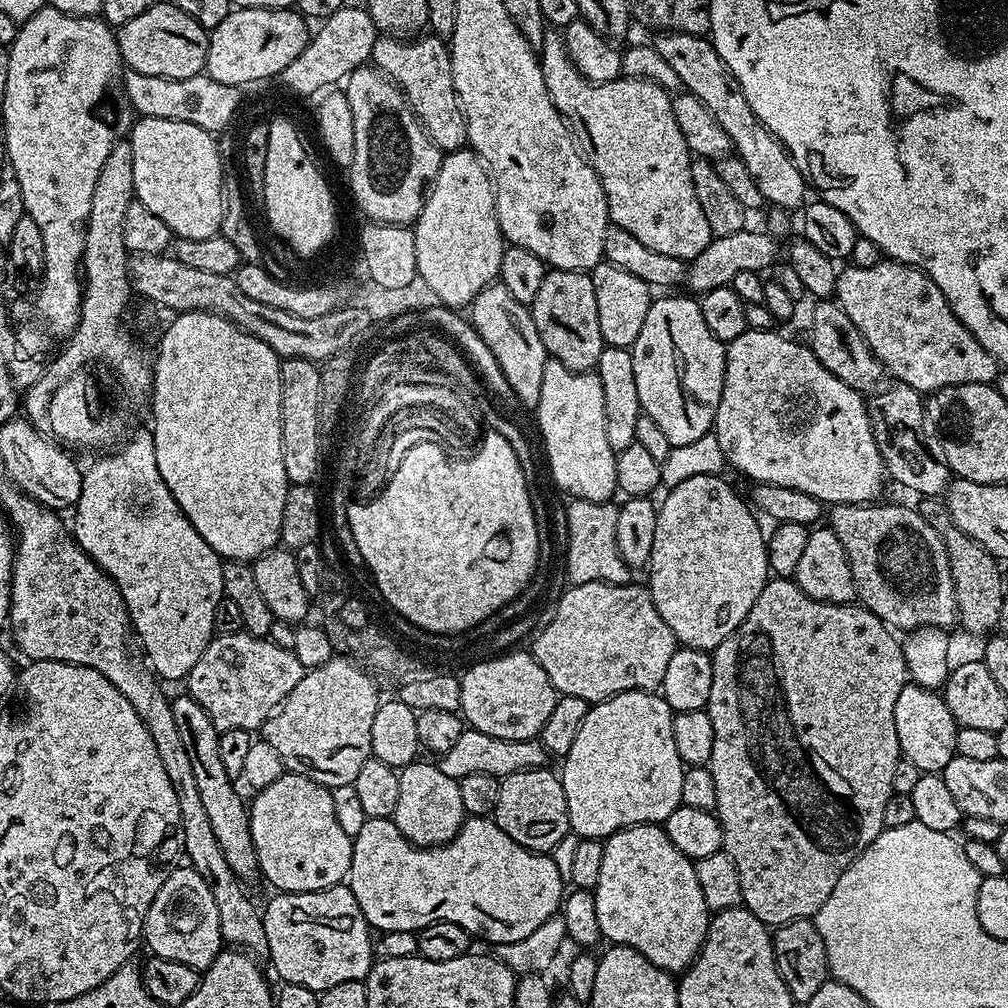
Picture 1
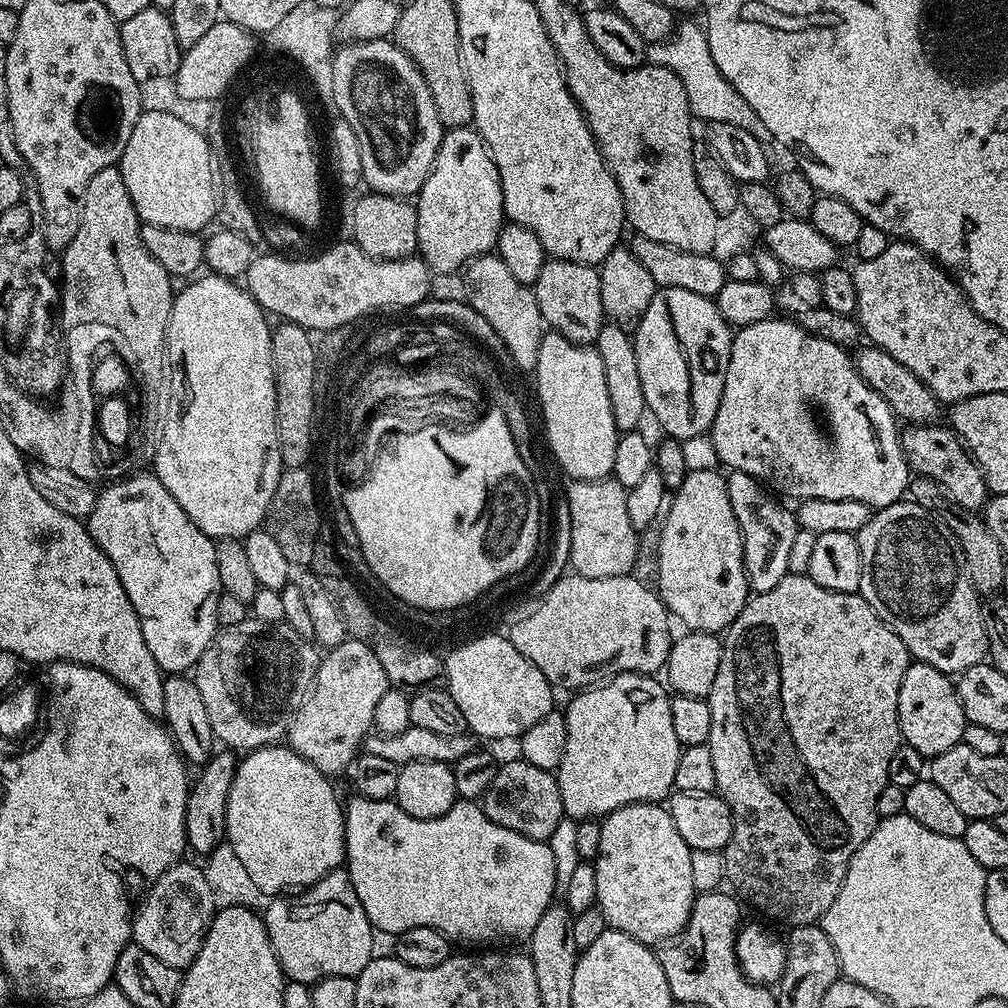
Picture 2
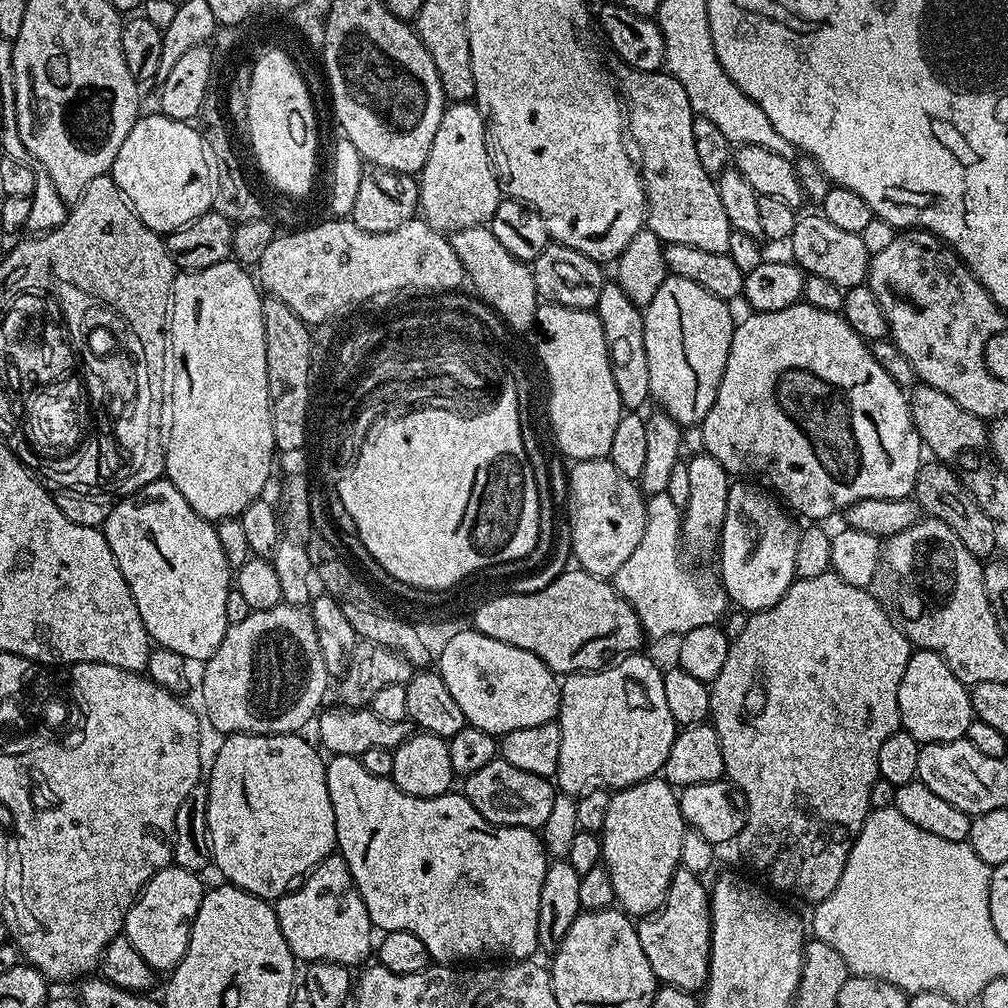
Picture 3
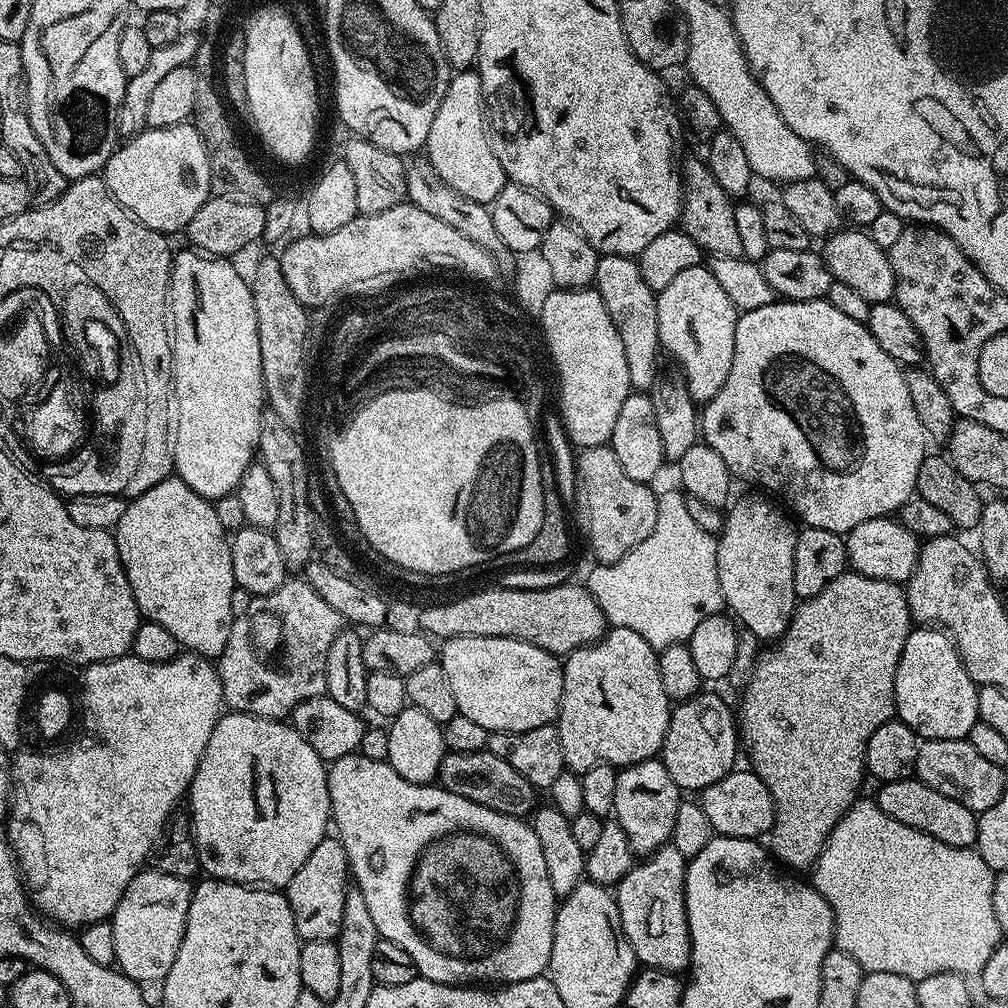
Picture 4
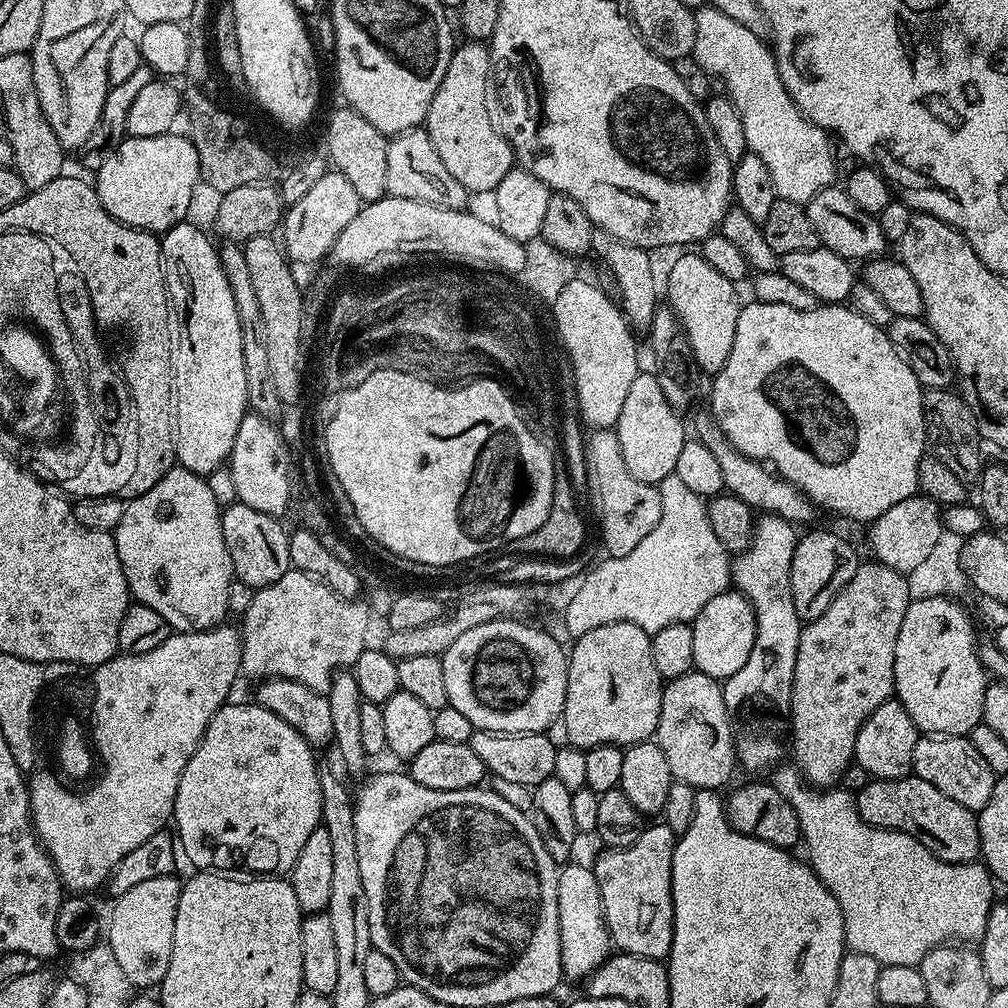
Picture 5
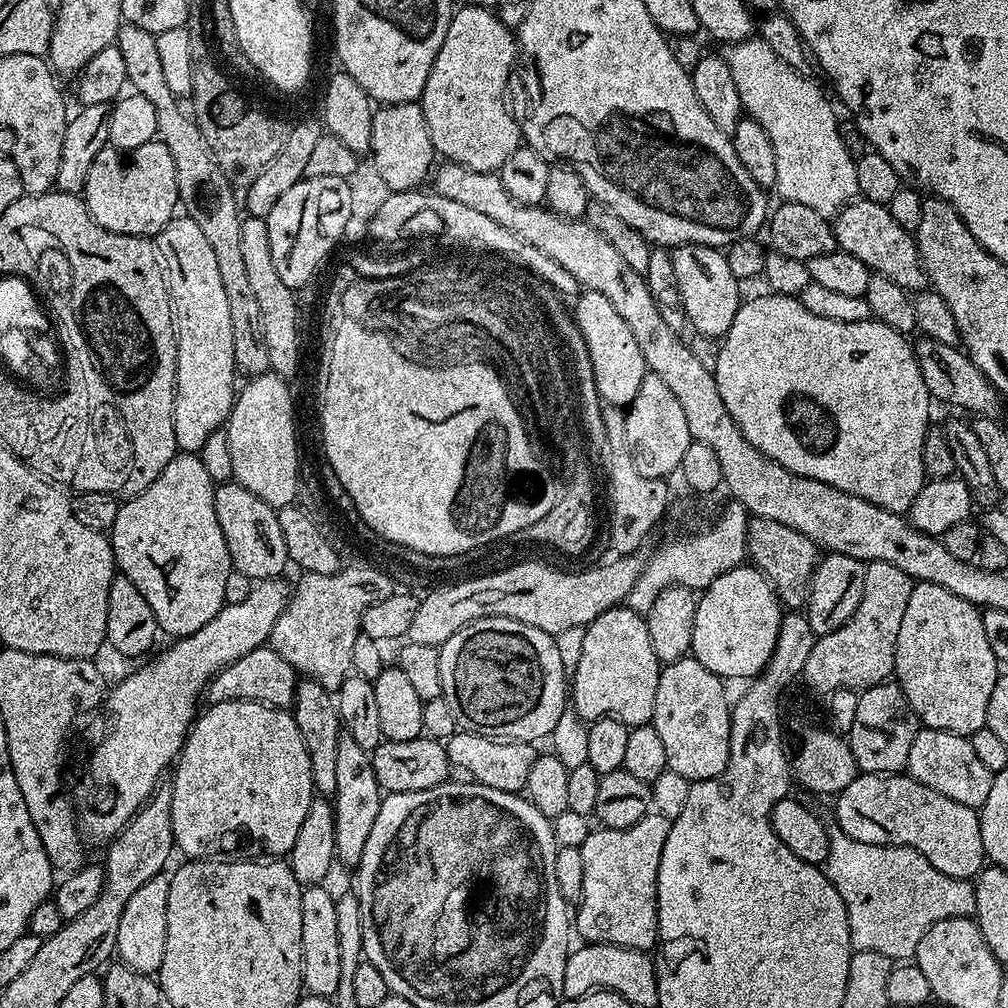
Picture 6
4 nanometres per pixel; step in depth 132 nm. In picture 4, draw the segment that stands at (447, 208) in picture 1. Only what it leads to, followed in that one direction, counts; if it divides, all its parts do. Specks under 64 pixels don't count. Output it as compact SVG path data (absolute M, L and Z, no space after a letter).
M475 70L457 71L448 82L448 94L442 98L438 114L434 114L426 156L432 161L434 170L438 170L442 182L446 182L450 190L462 194L462 198L491 202L504 188L506 177L496 163L496 155L490 150L488 134L489 129L482 126L480 74Z

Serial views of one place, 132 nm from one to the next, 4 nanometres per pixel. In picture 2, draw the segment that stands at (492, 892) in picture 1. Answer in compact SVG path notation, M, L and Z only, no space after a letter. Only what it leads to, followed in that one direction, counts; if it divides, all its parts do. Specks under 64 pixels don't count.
M359 794L343 805L344 809L344 858L350 882L354 882L354 894L358 894L358 902L362 902L362 910L366 910L366 918L377 933L392 932L399 934L406 930L414 930L414 926L430 926L441 932L453 942L465 940L468 944L484 944L480 946L512 946L515 940L527 941L534 934L534 926L538 926L538 918L546 914L548 907L554 903L555 866L554 854L550 854L550 846L543 840L531 840L522 834L514 834L514 830L506 830L506 826L498 826L498 822L490 822L486 818L483 807L479 803L457 799L456 807L446 810L438 818L419 820L406 810L402 810L395 799L375 800Z

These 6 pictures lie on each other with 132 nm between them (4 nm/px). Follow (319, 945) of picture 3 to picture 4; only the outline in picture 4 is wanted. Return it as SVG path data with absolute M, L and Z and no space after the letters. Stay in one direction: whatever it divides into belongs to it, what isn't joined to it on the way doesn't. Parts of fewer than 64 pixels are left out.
M335 835L325 836L318 846L302 862L302 870L290 878L286 895L290 902L290 910L294 914L294 926L298 930L301 941L335 940L342 926L342 910L346 904L346 888L350 884L350 869L346 850Z

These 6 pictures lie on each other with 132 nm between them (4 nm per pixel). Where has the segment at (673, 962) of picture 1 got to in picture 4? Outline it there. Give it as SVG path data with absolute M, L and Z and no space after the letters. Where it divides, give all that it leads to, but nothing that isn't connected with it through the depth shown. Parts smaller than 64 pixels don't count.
M653 758L637 764L629 764L618 771L614 789L612 816L626 830L630 846L637 857L644 858L669 843L674 830L674 817L682 799L682 790L670 778L663 760Z

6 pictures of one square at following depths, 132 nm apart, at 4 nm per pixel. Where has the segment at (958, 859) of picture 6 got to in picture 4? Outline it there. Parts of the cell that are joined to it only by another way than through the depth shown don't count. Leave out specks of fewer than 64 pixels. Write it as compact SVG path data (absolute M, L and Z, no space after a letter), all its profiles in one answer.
M909 778L881 783L874 799L882 811L902 822L902 826L922 830L922 834L930 834L930 838L938 838L938 842L946 842L946 846L972 848L975 845L977 813L966 810L966 806L962 806L962 802L954 802L954 798L946 798L946 794L938 794L938 790L926 786L920 780Z

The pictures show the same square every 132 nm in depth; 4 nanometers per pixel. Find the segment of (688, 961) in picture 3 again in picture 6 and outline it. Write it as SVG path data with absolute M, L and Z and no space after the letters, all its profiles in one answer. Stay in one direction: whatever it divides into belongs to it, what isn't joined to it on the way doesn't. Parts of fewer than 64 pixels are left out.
M655 810L649 811L638 822L634 822L634 826L630 826L626 830L614 830L613 828L597 827L597 832L592 832L584 841L578 844L580 853L582 854L582 890L580 891L580 899L578 907L574 912L574 928L580 931L581 941L589 944L617 944L623 948L638 948L641 950L652 950L657 947L660 938L660 927L658 926L658 902L656 901L656 887L658 886L658 866L662 858L662 846L666 846L666 834L670 834L670 826L672 821L664 816L658 815Z

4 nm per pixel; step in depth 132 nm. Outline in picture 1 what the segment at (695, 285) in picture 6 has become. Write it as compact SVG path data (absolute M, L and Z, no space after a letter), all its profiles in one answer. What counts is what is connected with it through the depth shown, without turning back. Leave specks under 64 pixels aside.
M672 294L661 295L664 296L661 300L660 297L653 299L646 314L646 323L643 324L642 330L638 330L638 338L632 343L630 351L641 413L654 418L656 425L662 429L662 434L666 434L673 447L678 447L695 442L713 431L724 385L726 344L725 341L714 338L714 334L710 334L710 326L706 326L706 318L702 318L699 299L691 295L668 295Z

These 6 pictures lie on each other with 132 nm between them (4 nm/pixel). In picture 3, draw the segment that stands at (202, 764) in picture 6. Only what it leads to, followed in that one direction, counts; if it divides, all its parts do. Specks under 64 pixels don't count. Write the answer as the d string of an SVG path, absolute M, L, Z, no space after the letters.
M241 732L225 735L212 760L212 769L206 772L206 822L212 864L227 883L269 902L279 900L316 865L333 855L336 848L334 806L326 786L326 760L313 741L312 745L302 737L291 732L269 736Z

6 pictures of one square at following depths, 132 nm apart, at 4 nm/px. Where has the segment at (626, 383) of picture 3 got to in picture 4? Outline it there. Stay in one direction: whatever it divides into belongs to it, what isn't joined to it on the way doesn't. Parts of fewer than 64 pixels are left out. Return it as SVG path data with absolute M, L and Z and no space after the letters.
M600 256L596 261L594 287L602 302L606 302L606 314L610 314L610 322L614 322L618 338L622 338L622 350L626 350L626 367L632 387L637 392L647 393L656 377L656 355L662 352L658 338L658 294L646 286L639 263L630 256Z

